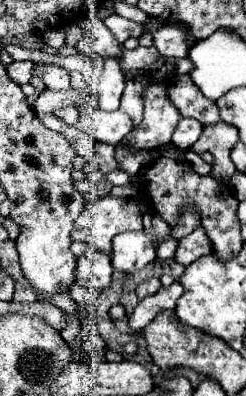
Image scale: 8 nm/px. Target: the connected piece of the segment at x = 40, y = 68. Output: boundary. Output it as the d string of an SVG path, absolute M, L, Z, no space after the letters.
M37 64L35 72L49 90L63 90L69 86L69 72L57 64Z

